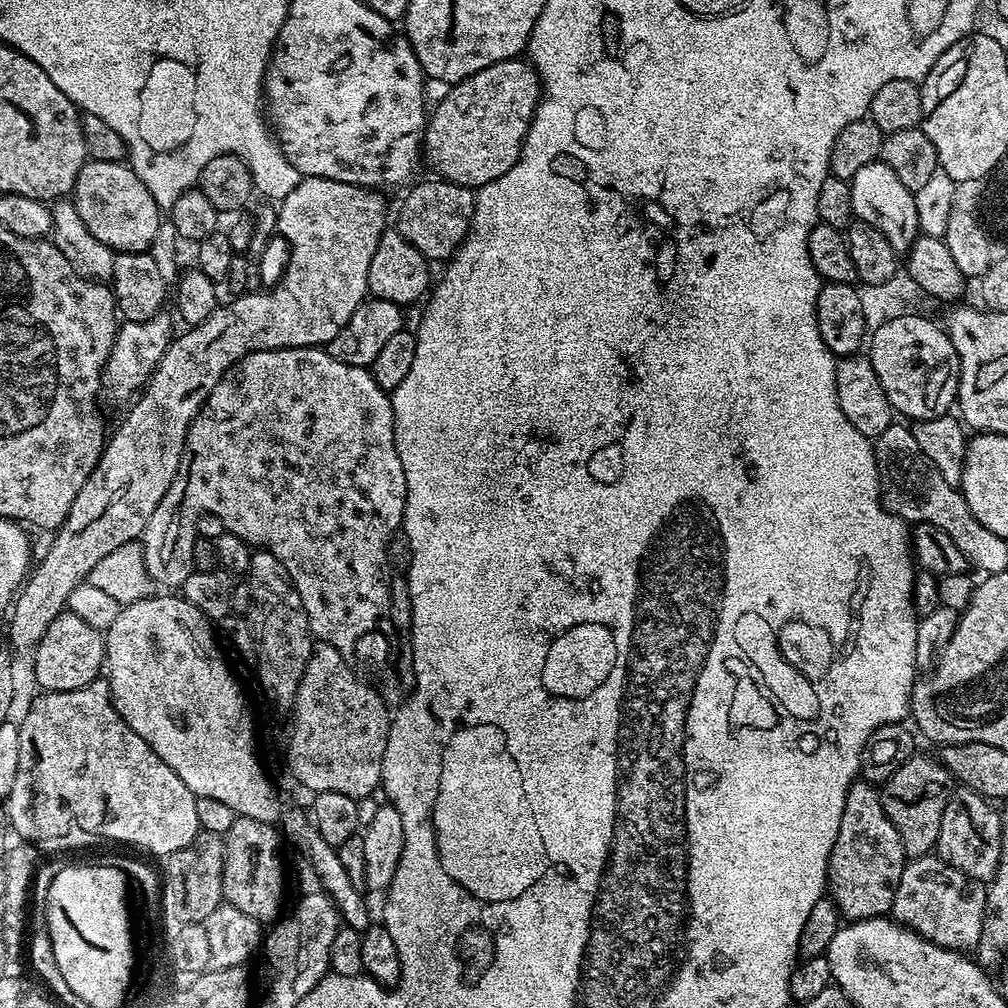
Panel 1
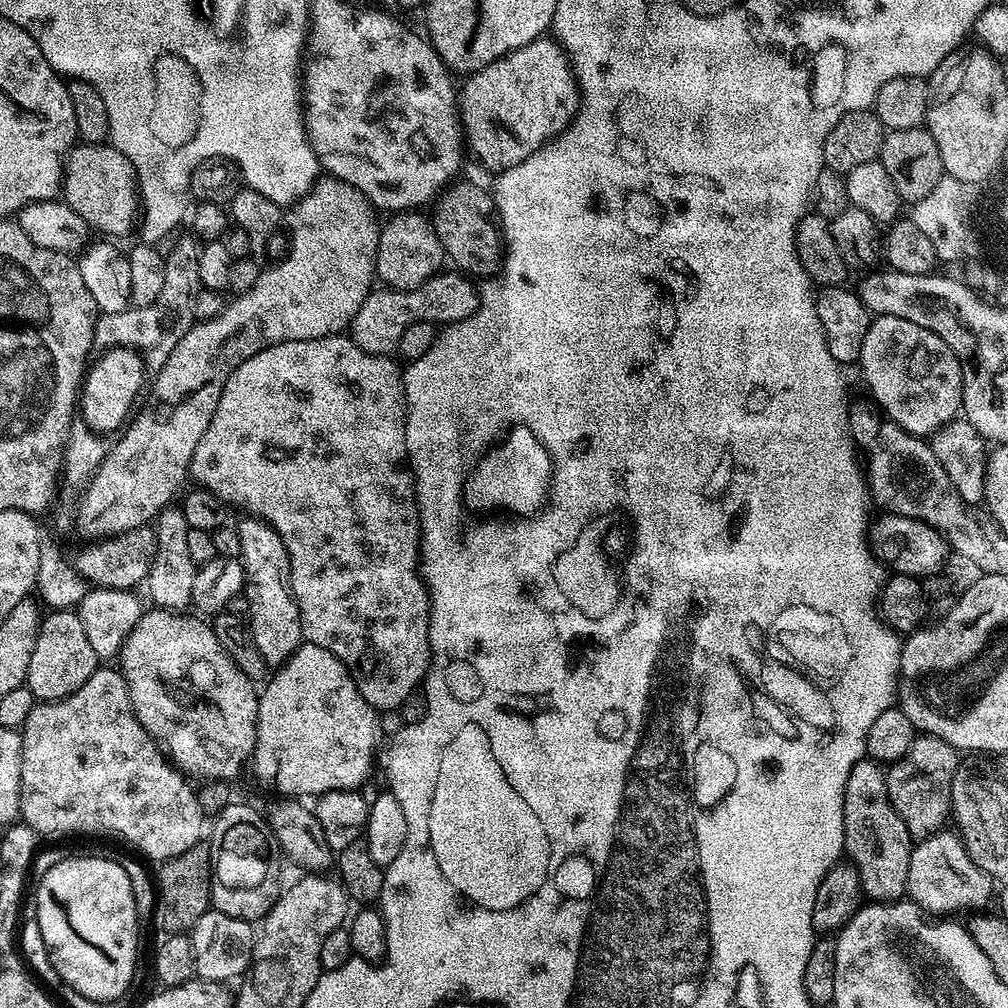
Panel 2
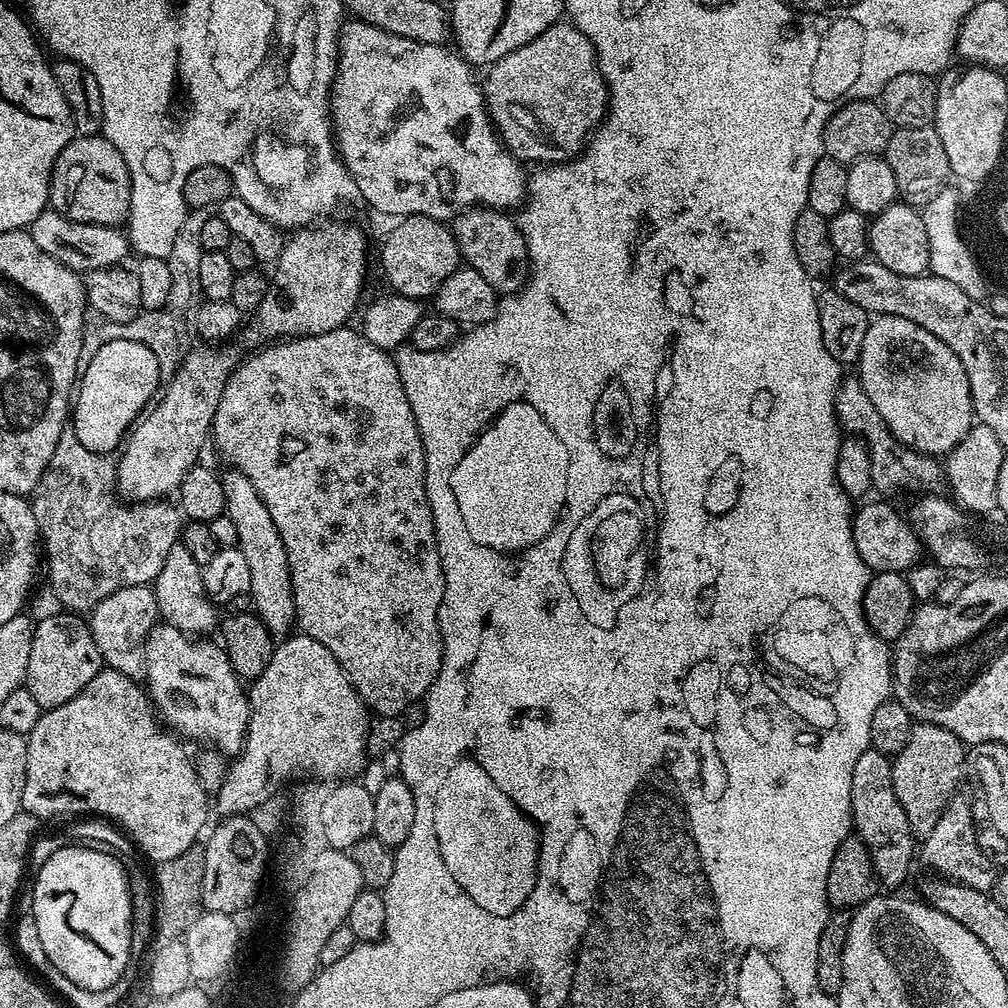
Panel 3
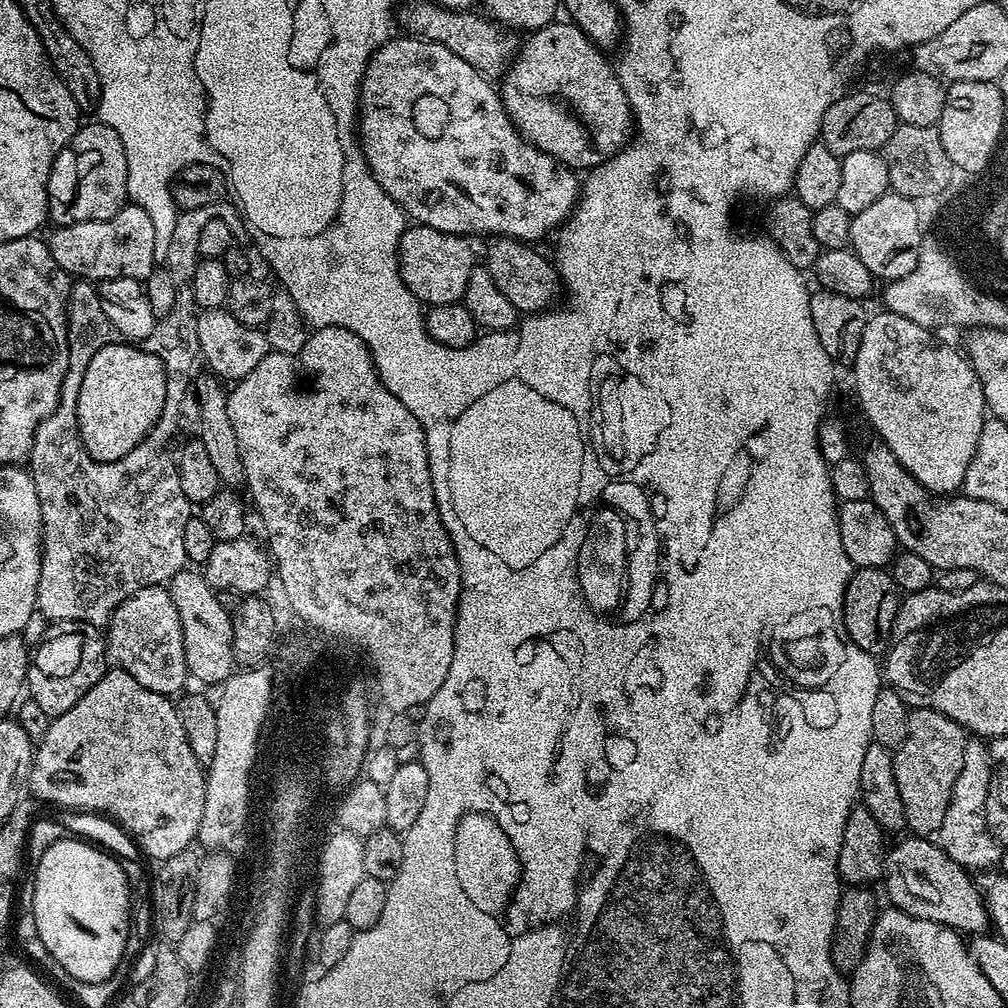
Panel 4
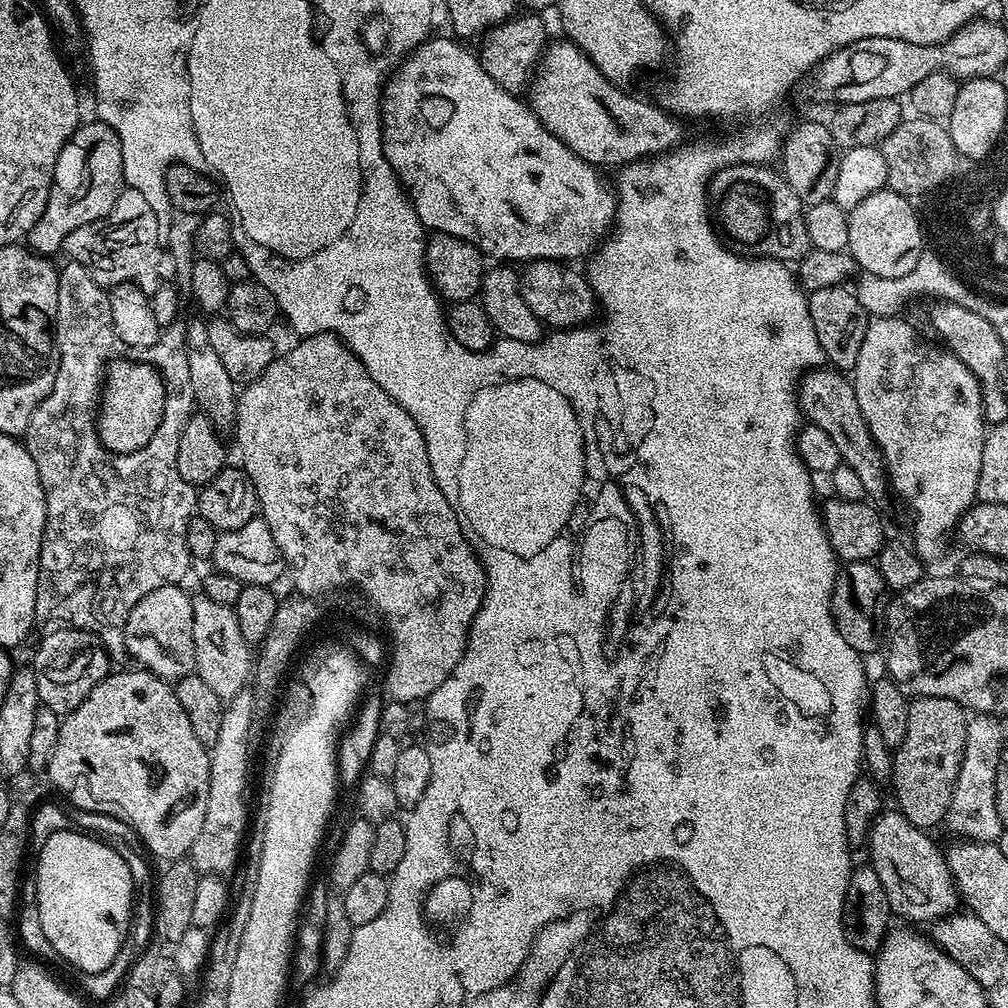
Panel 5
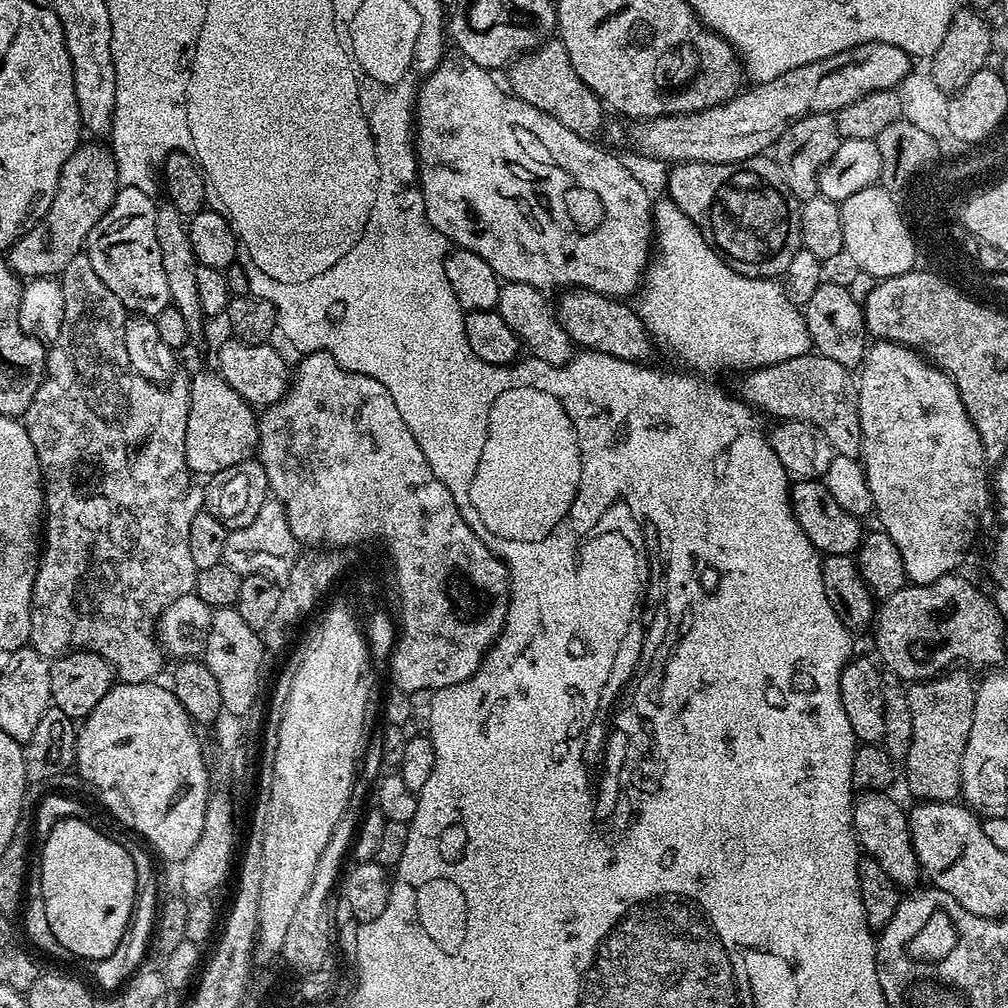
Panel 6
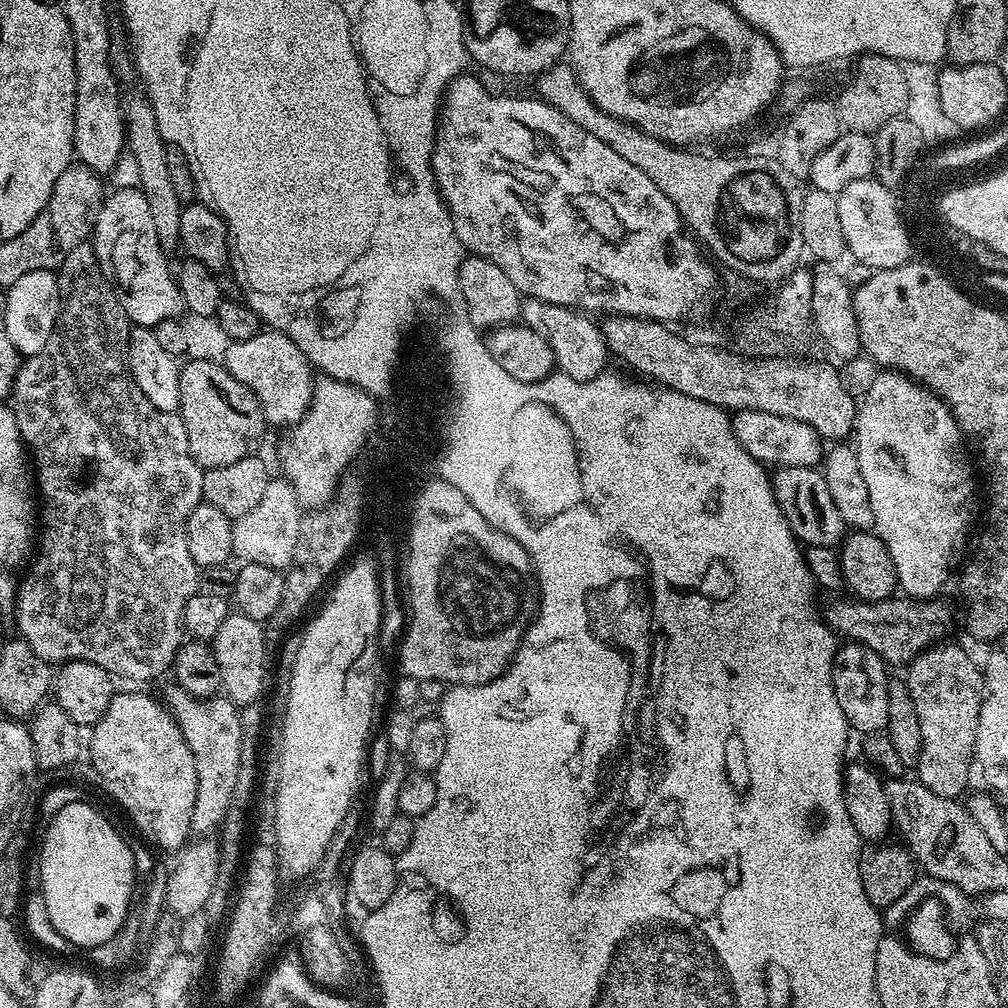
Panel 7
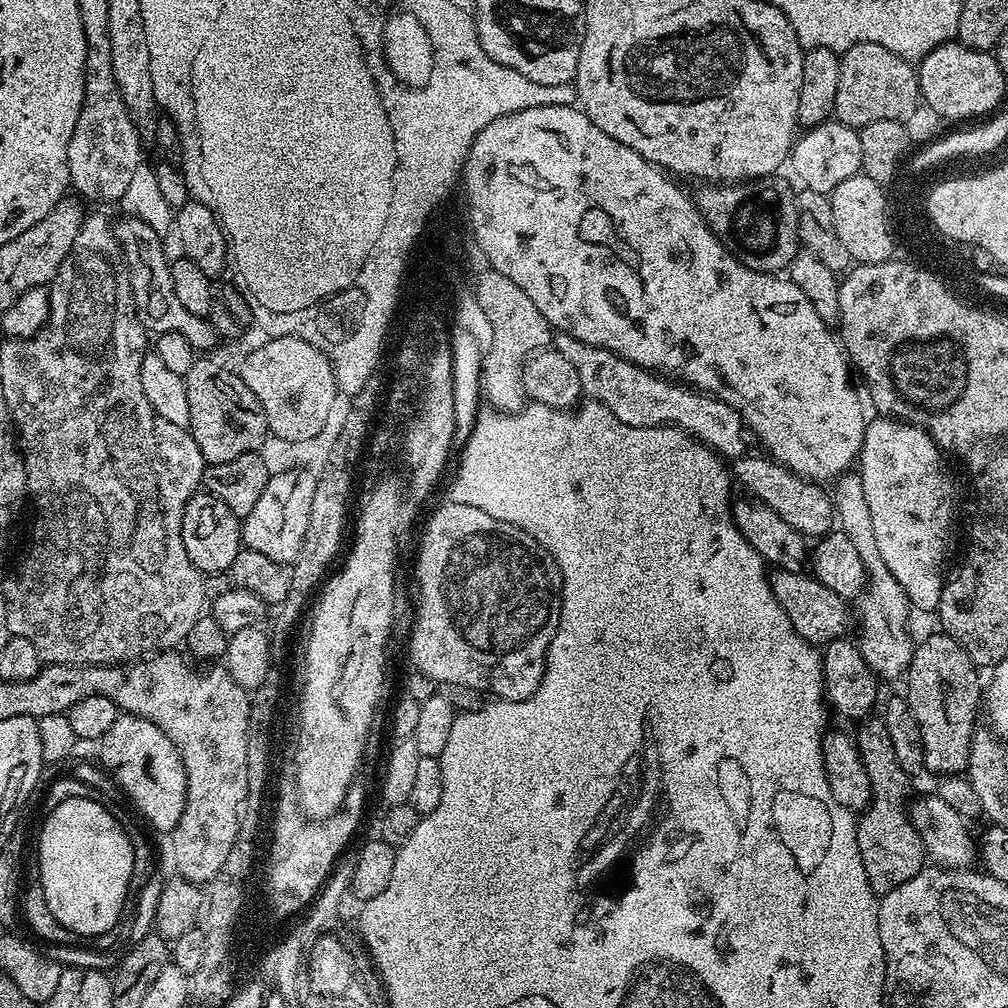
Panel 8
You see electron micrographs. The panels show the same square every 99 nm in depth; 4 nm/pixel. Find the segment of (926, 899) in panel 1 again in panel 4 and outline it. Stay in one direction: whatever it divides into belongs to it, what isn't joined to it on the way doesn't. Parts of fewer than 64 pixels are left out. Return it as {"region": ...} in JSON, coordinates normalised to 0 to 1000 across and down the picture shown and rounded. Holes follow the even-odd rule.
{"region":[[[972,732],[961,733],[954,748],[954,765],[950,767],[950,776],[946,776],[946,788],[942,788],[942,800],[938,800],[938,812],[935,812],[935,819],[927,827],[933,842],[958,863],[987,862],[994,848],[992,836],[984,830],[978,815],[978,792],[983,775],[984,753],[980,738]]]}

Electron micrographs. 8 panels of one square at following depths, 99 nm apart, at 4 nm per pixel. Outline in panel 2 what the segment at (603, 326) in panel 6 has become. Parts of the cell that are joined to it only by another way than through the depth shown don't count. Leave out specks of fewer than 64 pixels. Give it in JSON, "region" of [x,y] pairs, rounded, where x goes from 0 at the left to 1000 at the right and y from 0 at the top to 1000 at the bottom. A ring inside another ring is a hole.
{"region":[[[476,183],[443,184],[432,195],[433,207],[427,210],[429,227],[435,240],[440,246],[441,255],[449,258],[451,265],[465,275],[487,276],[498,266],[498,235],[490,217],[490,203],[487,189]]]}

